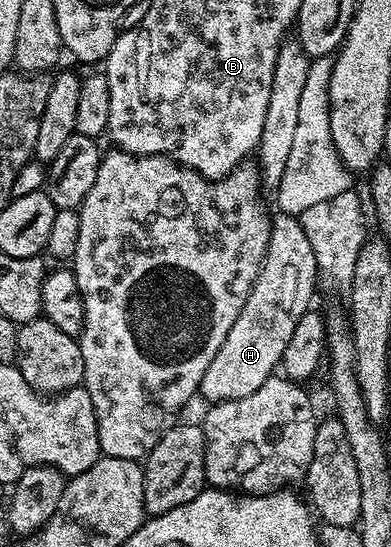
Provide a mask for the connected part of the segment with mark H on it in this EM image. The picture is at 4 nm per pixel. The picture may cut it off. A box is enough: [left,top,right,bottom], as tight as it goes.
[198,214,317,404]

